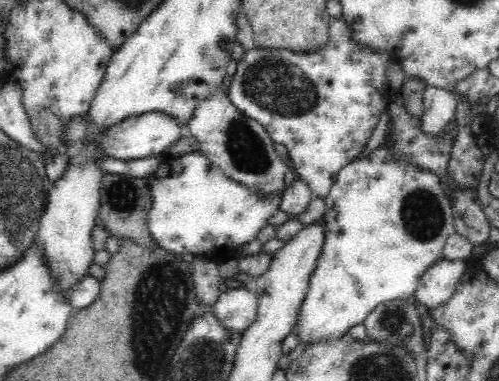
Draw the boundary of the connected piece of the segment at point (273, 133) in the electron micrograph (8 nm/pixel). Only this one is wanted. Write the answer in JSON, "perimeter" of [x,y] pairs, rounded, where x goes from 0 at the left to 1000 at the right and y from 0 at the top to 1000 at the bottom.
{"perimeter":[[[665,50],[661,79],[663,94],[659,97],[657,118],[649,129],[637,131],[633,139],[599,142],[575,129],[525,129],[521,123],[495,134],[487,155],[475,171],[475,189],[469,207],[463,213],[457,247],[461,268],[465,268],[465,276],[469,276],[469,283],[473,283],[477,294],[485,294],[489,304],[517,320],[517,325],[535,344],[535,354],[543,362],[547,378],[565,378],[577,391],[585,446],[597,454],[601,472],[617,483],[627,520],[643,520],[645,525],[651,525],[661,509],[669,480],[665,465],[685,449],[693,433],[719,420],[719,412],[723,412],[723,404],[737,383],[737,373],[743,367],[749,341],[754,341],[758,331],[762,307],[766,307],[766,299],[778,297],[778,273],[782,270],[786,247],[792,244],[776,226],[776,176],[782,160],[788,160],[778,139],[745,136],[741,126],[725,126],[725,121],[709,115],[701,87],[689,79],[681,60],[673,63],[669,50]]]}

